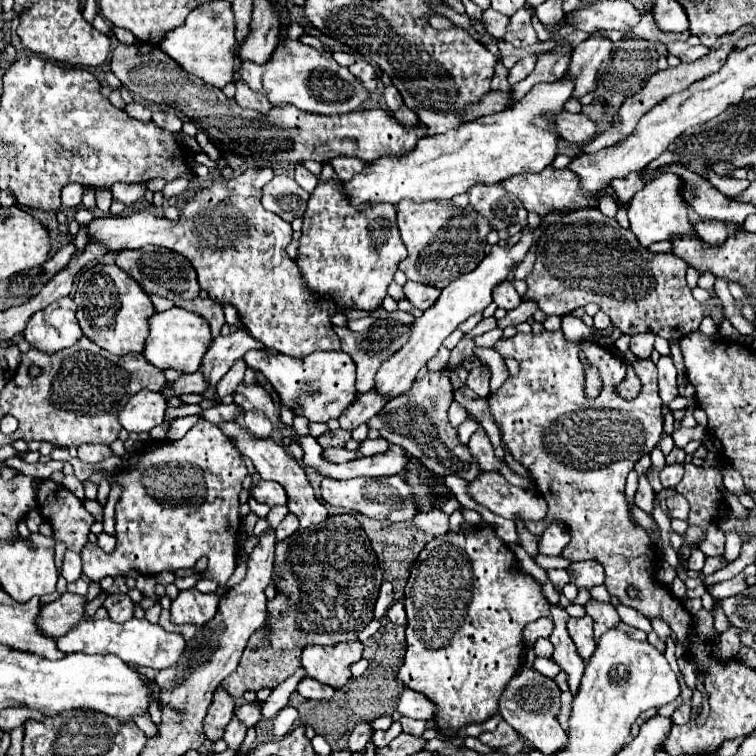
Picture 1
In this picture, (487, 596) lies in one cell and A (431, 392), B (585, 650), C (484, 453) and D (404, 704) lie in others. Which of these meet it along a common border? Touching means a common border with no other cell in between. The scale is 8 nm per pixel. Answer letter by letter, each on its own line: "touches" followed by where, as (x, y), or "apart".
A: apart
B: apart
C: apart
D: touches (425, 697)

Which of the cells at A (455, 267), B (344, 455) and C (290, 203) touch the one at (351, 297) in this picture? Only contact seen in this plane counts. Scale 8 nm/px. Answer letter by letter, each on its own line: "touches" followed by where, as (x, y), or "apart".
A: touches (400, 236)
B: apart
C: touches (306, 204)

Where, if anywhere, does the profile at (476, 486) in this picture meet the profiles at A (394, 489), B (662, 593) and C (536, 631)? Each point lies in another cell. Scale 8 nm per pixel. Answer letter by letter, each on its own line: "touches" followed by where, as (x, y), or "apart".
A: apart
B: touches (546, 505)
C: apart

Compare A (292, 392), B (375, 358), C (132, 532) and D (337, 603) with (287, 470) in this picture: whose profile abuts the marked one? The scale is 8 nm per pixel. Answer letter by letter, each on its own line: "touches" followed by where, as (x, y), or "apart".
A: apart
B: apart
C: touches (223, 432)
D: touches (314, 526)

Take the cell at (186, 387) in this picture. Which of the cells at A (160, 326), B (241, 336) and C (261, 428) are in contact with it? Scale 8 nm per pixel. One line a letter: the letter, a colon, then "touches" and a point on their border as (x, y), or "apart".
A: touches (191, 373)
B: touches (204, 377)
C: apart

